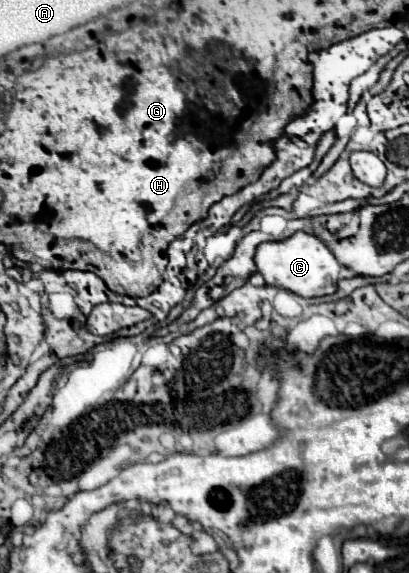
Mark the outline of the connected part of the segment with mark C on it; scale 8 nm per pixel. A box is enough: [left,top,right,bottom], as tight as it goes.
[256,232,342,298]

